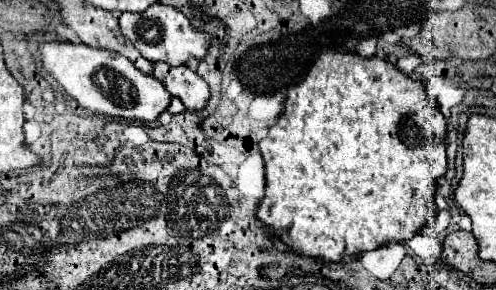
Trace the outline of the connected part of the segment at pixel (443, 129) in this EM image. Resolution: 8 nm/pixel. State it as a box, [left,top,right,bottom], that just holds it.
[257,46,447,262]

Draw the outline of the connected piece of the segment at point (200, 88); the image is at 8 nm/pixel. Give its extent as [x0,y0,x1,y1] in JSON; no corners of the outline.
[153,62,209,110]

